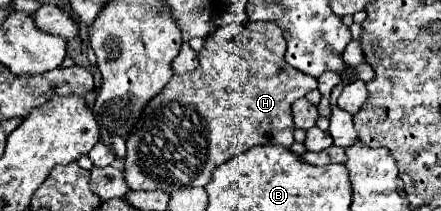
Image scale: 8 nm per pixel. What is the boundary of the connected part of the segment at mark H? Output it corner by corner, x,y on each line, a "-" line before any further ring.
247,22
247,24
225,24
221,26
219,30
215,30
209,38
205,38
205,44
199,52
199,66
189,72
189,74
175,74
167,86
155,96
151,98
137,124
133,126
133,130
127,134
127,154
125,154
125,180
129,184
131,190
165,190
165,192
175,192
175,190
183,190
183,188
191,188
191,186
207,186
211,182
211,176
213,176
213,170
227,162
229,158
237,156
237,154
243,154
247,152
249,148
253,146
259,146
259,144
279,144
279,146
285,146
285,148
291,148
291,144
295,142
293,140
293,130
295,130
295,124
293,124
293,118
291,118
291,102
295,102
297,98
303,98
307,92
315,90
317,88
317,80
311,78
309,74
299,74
299,70
291,70
291,66
287,66
287,62
283,62
283,54
285,54
285,42
283,42
283,34
279,30
279,26
271,24
271,22

